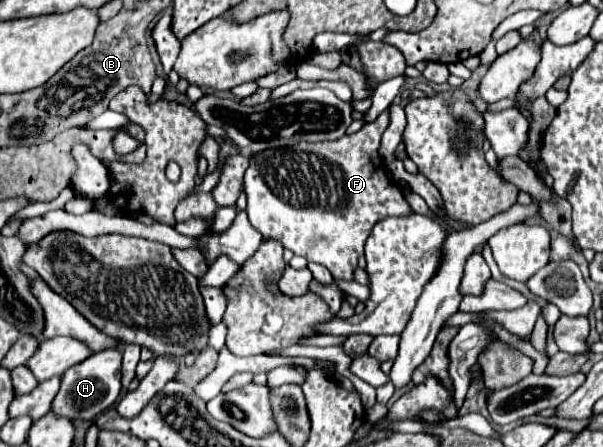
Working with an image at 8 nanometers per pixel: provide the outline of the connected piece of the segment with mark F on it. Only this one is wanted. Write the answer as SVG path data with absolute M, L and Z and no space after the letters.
M386 108L378 118L376 122L372 124L364 124L360 132L352 134L352 136L342 136L334 142L298 142L296 146L286 146L286 148L270 148L270 150L264 150L264 152L256 152L250 156L250 166L248 170L244 172L244 192L246 192L246 200L248 200L248 206L246 206L246 214L248 214L248 220L250 224L268 240L278 240L284 248L292 250L294 254L298 256L304 256L308 262L318 262L322 266L326 266L330 270L330 274L334 278L342 278L342 280L352 280L352 274L358 266L358 258L364 254L364 244L366 244L366 238L370 234L370 230L374 228L376 222L388 218L388 216L404 216L410 212L410 206L406 204L406 198L399 186L396 183L392 183L388 174L386 174L386 168L382 166L382 160L380 160L380 154L378 154L378 148L380 148L380 138L382 138L382 132L386 130L386 126L390 124L390 110Z

